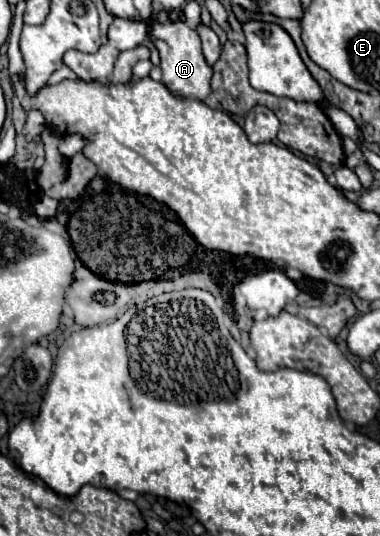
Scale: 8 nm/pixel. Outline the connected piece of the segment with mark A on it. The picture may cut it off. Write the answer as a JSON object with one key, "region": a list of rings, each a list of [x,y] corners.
{"region":[[[150,21],[152,27],[152,41],[160,51],[162,59],[162,83],[168,87],[168,91],[176,97],[186,97],[186,99],[198,99],[206,101],[206,97],[212,93],[210,89],[210,79],[212,79],[212,67],[206,63],[200,47],[200,37],[194,29],[190,29],[186,23],[176,21],[176,23],[154,23]]]}

